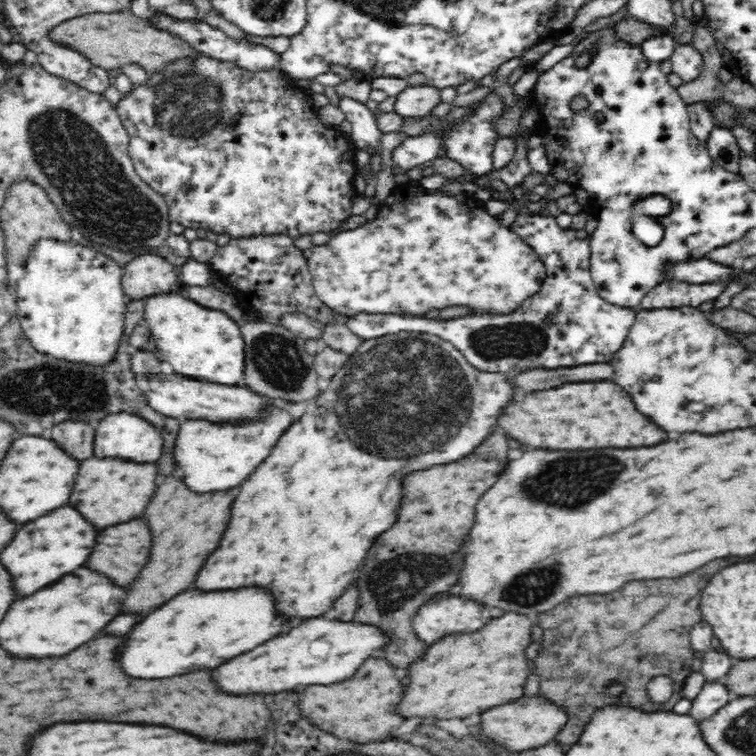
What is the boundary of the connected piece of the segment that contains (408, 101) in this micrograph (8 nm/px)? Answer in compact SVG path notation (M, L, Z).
M428 84L407 87L397 97L394 111L400 116L426 116L438 106L440 88Z

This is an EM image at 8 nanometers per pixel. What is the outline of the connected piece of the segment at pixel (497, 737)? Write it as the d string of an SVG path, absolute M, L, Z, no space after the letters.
M542 696L528 698L520 697L498 708L490 708L482 714L482 734L492 742L498 742L508 752L522 752L530 748L540 748L546 742L552 742L558 734L558 728L566 722L566 714L562 708L554 706Z

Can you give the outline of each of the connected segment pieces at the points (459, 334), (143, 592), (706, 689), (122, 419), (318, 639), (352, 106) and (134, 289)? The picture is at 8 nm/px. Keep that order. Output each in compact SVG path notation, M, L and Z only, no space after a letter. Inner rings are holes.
M518 213L510 227L534 249L546 271L538 290L524 298L518 308L511 312L472 312L452 320L430 320L424 315L411 314L360 313L352 315L345 325L364 341L400 331L436 334L452 342L482 372L514 374L528 368L610 362L622 348L637 310L610 304L597 293L589 269L590 234L585 229L560 228L552 213ZM548 315L554 316L553 323L545 322Z
M166 478L156 488L154 498L144 510L144 520L148 522L154 540L150 562L126 588L126 598L120 604L122 614L154 610L172 596L190 588L198 568L202 568L202 560L206 560L206 556L218 546L218 536L222 534L222 528L226 528L226 516L230 516L230 500L234 500L230 492L212 492L206 496L186 492L186 484L178 478Z
M706 682L698 696L691 701L688 714L696 720L706 720L728 704L728 690L722 686L722 682Z
M120 412L120 414L110 414L106 416L96 430L96 440L94 440L94 456L96 458L122 458L130 462L156 462L162 454L162 438L158 430L144 418Z
M310 618L294 626L288 634L270 638L268 642L244 652L226 664L214 668L212 678L222 692L284 692L294 686L308 684L334 684L346 680L358 670L362 660L376 656L382 648L382 632L354 622L338 622L326 618Z
M340 97L339 108L346 114L346 122L352 124L352 133L348 136L354 147L376 154L382 150L382 134L372 111L364 104L351 97Z
M144 254L144 256L138 256L132 262L128 262L128 266L124 266L122 288L124 288L124 294L127 294L131 299L146 300L153 295L163 295L166 292L170 293L170 287L176 282L178 276L175 266L165 258L152 256L152 254Z

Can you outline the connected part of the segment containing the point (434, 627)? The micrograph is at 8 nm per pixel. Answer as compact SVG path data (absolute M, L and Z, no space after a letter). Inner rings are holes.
M460 596L432 598L414 616L414 630L420 640L434 642L454 632L476 632L490 620L488 606L462 600Z

